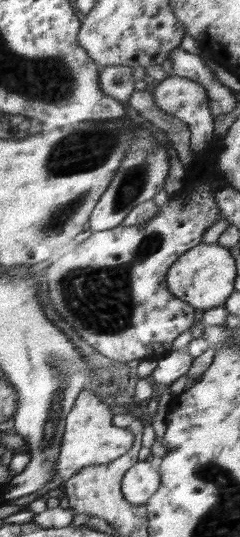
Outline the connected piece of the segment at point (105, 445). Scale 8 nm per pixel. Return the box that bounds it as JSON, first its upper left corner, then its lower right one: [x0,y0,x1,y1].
[54,388,134,481]

